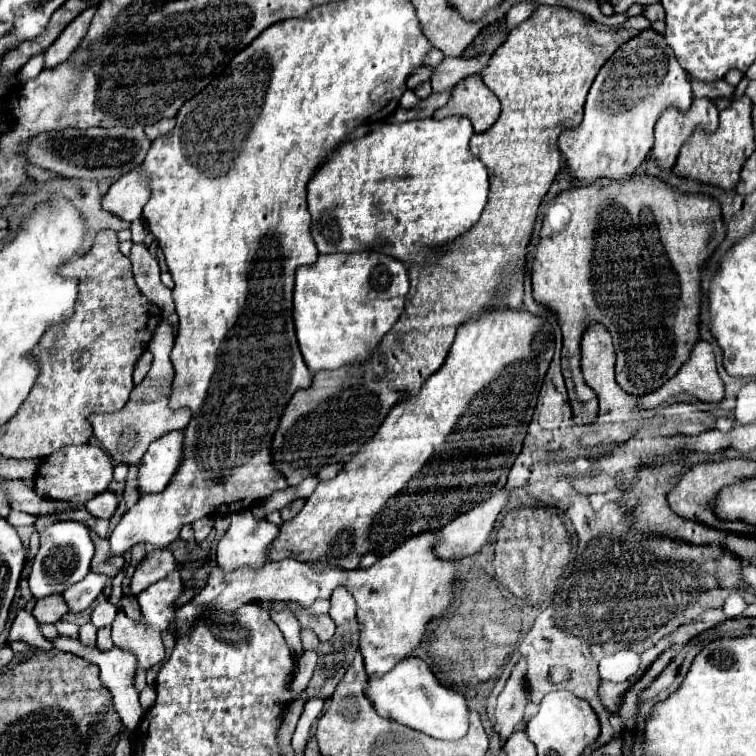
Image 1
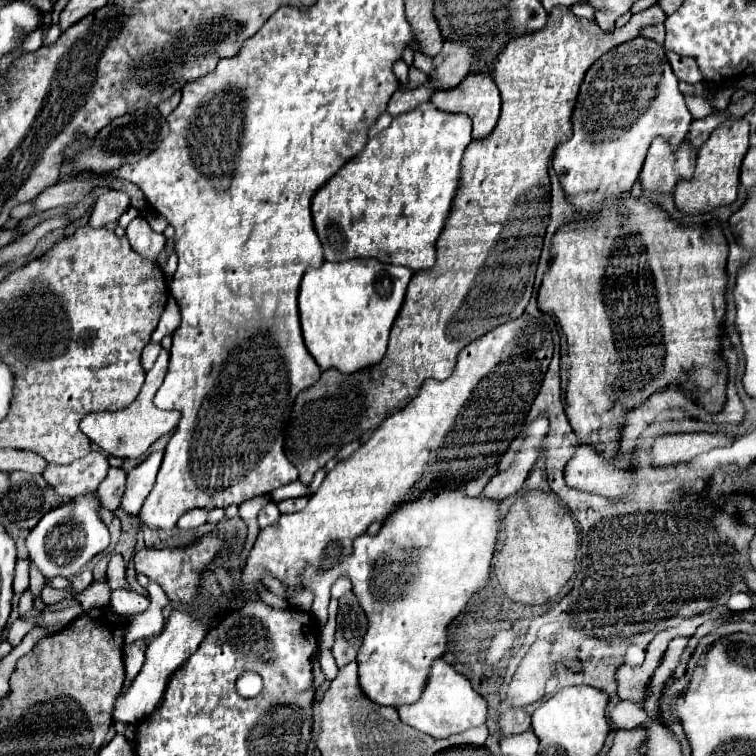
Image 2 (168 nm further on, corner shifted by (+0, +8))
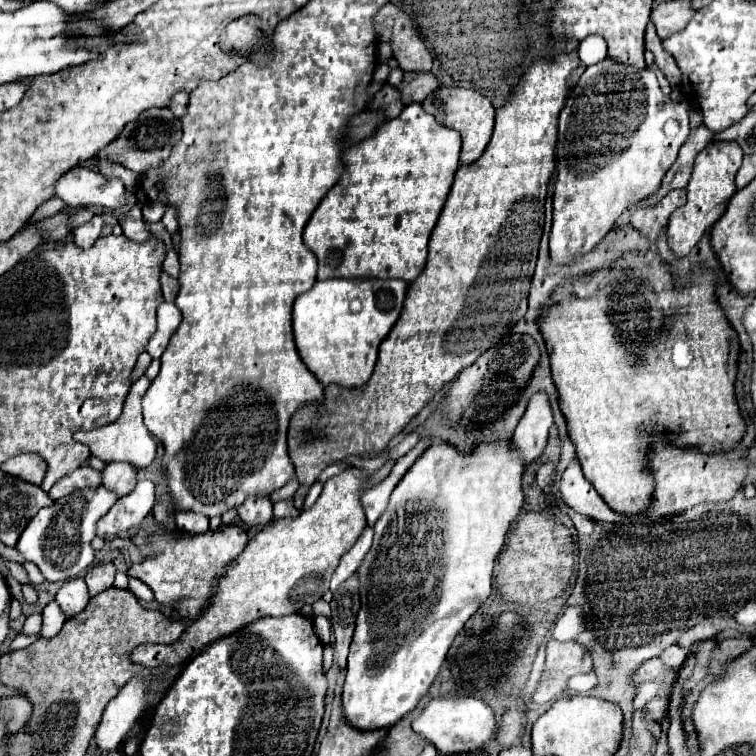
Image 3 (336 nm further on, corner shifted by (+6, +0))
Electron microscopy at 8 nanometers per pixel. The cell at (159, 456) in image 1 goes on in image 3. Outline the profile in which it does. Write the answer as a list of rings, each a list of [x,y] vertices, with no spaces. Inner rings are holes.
[[[138,480],[134,490],[128,496],[122,496],[110,510],[98,520],[98,536],[110,538],[122,532],[128,532],[132,526],[138,526],[154,506],[154,482]]]

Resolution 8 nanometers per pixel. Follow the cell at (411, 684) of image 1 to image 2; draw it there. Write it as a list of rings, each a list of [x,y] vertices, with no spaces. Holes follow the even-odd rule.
[[[436,660],[432,664],[432,676],[430,676],[420,700],[416,704],[400,706],[398,714],[404,724],[414,726],[416,730],[430,734],[434,738],[446,738],[452,734],[460,734],[472,726],[484,724],[486,716],[488,716],[488,706],[486,706],[486,700],[472,688],[468,678],[458,674],[444,660]]]

